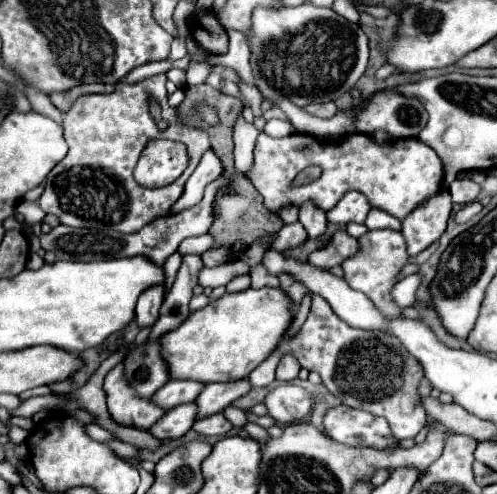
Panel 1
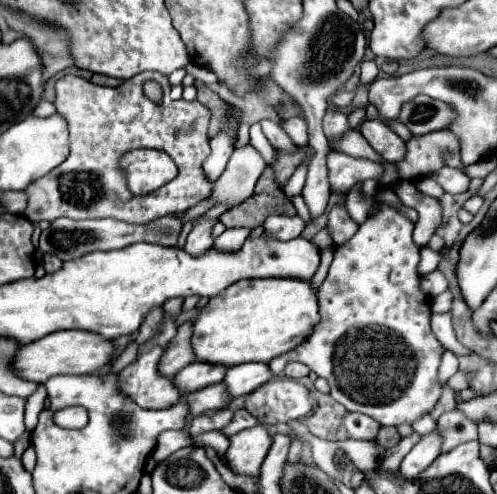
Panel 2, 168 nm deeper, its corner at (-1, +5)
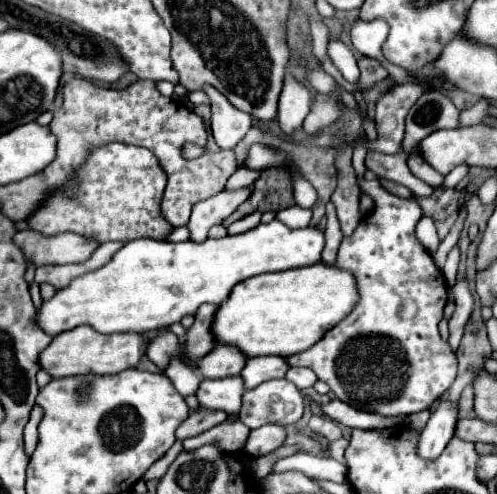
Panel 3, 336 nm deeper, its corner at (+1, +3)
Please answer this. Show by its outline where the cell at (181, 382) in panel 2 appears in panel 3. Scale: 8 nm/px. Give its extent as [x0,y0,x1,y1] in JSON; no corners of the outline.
[195,344,245,378]

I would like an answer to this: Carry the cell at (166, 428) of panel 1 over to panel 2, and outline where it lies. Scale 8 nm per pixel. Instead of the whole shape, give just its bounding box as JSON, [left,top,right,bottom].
[187,384,233,416]

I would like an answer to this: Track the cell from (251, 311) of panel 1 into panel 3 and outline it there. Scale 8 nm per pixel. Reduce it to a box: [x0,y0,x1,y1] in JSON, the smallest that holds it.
[211,264,357,358]

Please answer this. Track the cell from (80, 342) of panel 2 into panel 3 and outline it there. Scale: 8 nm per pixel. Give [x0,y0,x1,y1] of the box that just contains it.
[39,326,147,378]

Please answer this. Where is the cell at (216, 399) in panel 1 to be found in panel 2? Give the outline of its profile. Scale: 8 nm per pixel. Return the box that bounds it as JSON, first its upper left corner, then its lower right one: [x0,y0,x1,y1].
[225,362,275,398]

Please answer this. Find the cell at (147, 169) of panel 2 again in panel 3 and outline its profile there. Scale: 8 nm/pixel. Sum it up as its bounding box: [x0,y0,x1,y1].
[29,142,173,242]

